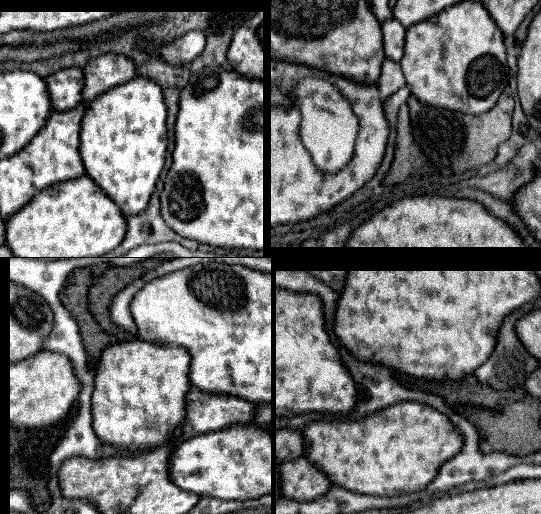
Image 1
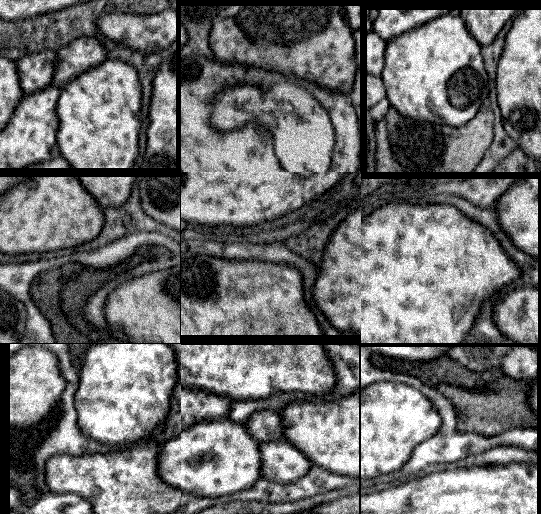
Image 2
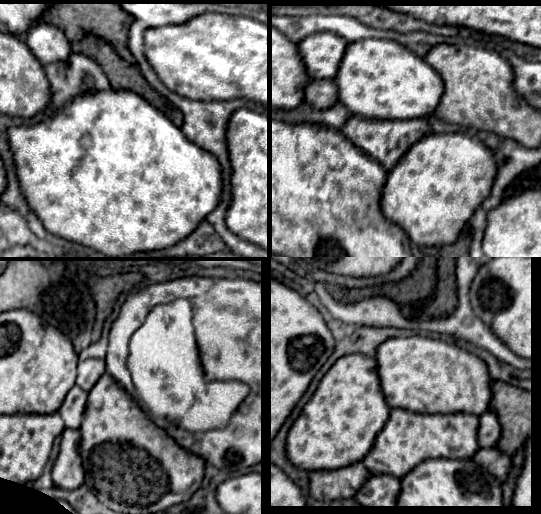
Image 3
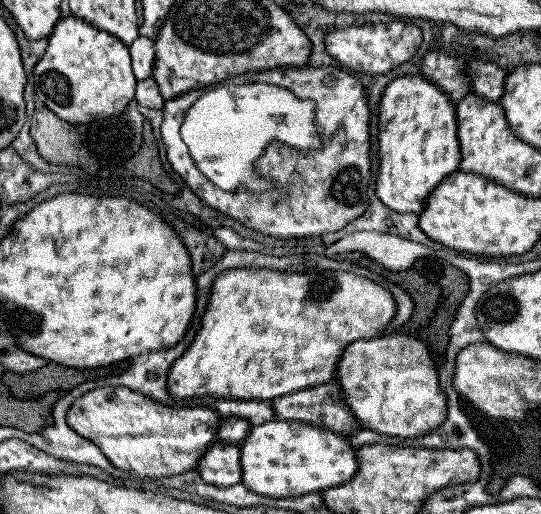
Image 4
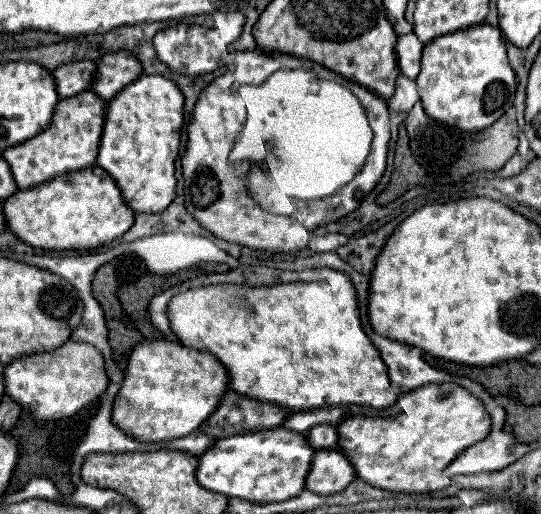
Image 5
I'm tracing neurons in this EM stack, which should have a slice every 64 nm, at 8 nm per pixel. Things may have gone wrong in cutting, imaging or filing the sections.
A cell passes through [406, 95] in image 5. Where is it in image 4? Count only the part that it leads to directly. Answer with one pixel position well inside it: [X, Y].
[146, 95]

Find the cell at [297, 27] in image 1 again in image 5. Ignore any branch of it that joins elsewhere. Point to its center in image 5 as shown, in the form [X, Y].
[354, 40]

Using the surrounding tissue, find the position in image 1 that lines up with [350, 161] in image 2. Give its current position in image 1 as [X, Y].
[376, 153]

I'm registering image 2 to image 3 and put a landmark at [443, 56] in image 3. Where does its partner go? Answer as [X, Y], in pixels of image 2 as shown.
[179, 500]

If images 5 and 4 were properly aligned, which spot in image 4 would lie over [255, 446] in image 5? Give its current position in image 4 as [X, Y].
[291, 438]

